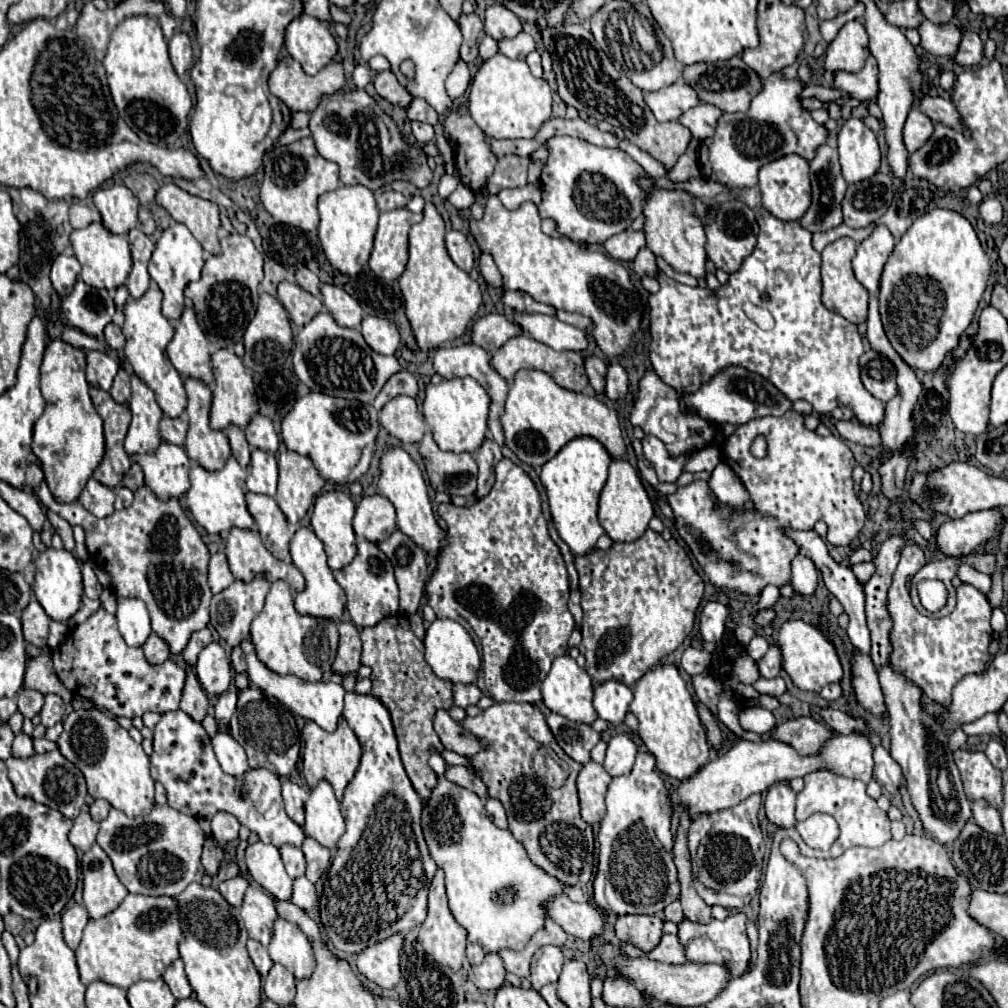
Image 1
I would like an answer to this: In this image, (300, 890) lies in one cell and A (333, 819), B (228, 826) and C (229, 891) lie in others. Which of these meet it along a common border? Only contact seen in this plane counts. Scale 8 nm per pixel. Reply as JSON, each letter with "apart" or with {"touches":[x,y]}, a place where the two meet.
{"A":"apart","B":"apart","C":"apart"}

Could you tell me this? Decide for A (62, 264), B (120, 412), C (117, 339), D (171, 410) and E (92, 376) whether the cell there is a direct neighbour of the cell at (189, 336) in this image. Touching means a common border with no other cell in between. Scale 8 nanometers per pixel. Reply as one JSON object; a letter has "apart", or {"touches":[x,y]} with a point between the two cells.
{"A":"apart","B":"apart","C":"apart","D":{"touches":[167,354]},"E":"apart"}

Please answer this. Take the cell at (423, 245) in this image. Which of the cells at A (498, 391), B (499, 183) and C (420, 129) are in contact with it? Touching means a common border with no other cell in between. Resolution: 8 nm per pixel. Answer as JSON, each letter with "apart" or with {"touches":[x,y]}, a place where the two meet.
{"A":{"touches":[442,346]},"B":"apart","C":"apart"}

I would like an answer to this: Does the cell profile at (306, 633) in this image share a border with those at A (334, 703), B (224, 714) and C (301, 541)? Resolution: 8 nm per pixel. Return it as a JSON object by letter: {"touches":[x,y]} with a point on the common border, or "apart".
{"A":{"touches":[276,671]},"B":"apart","C":{"touches":[310,615]}}

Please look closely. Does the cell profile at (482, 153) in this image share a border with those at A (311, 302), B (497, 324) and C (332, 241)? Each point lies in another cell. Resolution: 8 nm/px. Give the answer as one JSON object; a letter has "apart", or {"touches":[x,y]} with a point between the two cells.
{"A":"apart","B":"apart","C":"apart"}

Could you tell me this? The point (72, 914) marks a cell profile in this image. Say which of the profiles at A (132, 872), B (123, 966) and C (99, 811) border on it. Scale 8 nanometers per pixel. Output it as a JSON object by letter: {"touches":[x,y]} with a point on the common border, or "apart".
{"A":"apart","B":{"touches":[82,934]},"C":"apart"}

